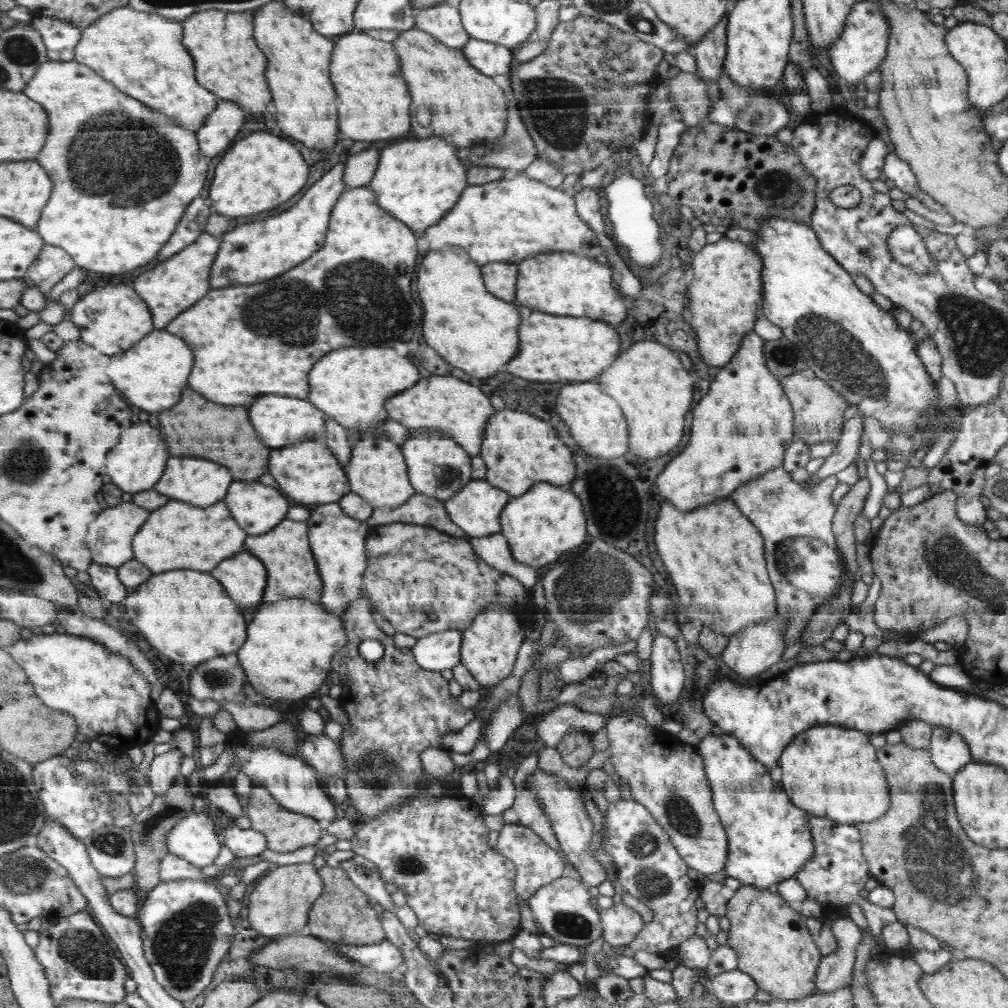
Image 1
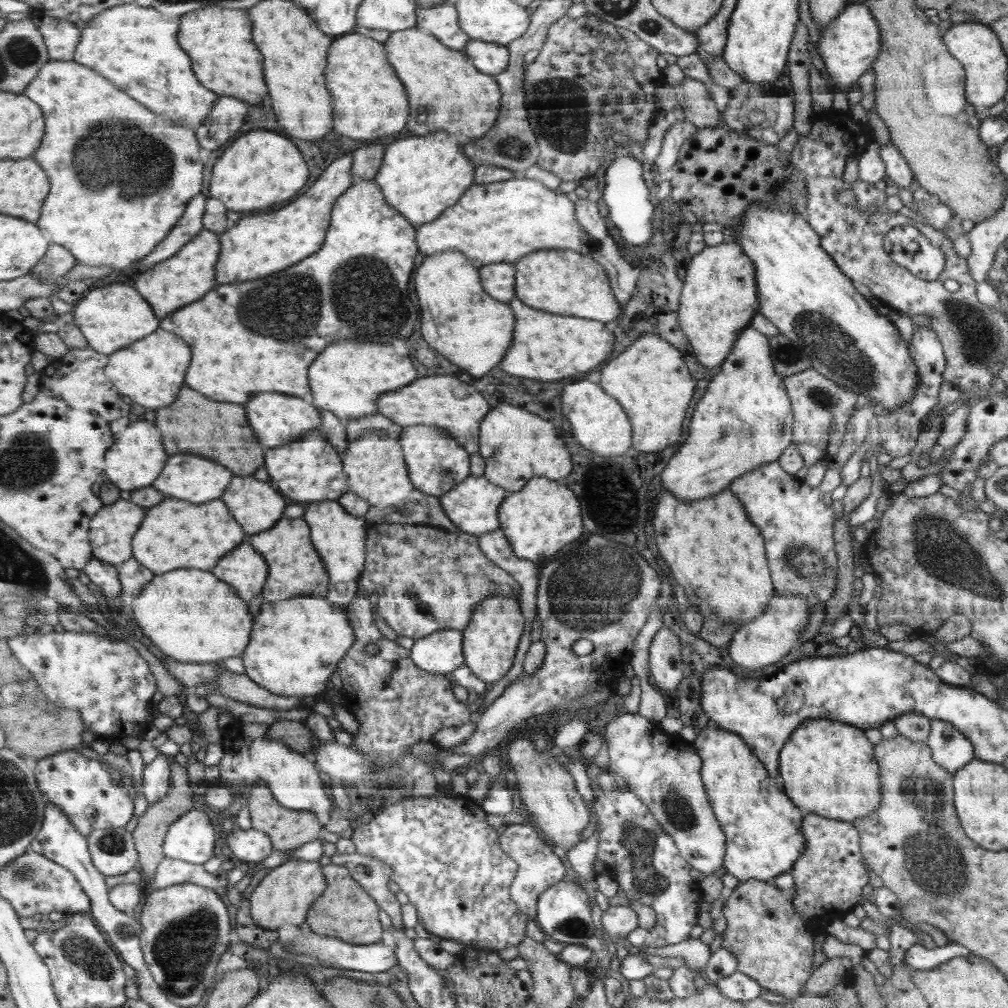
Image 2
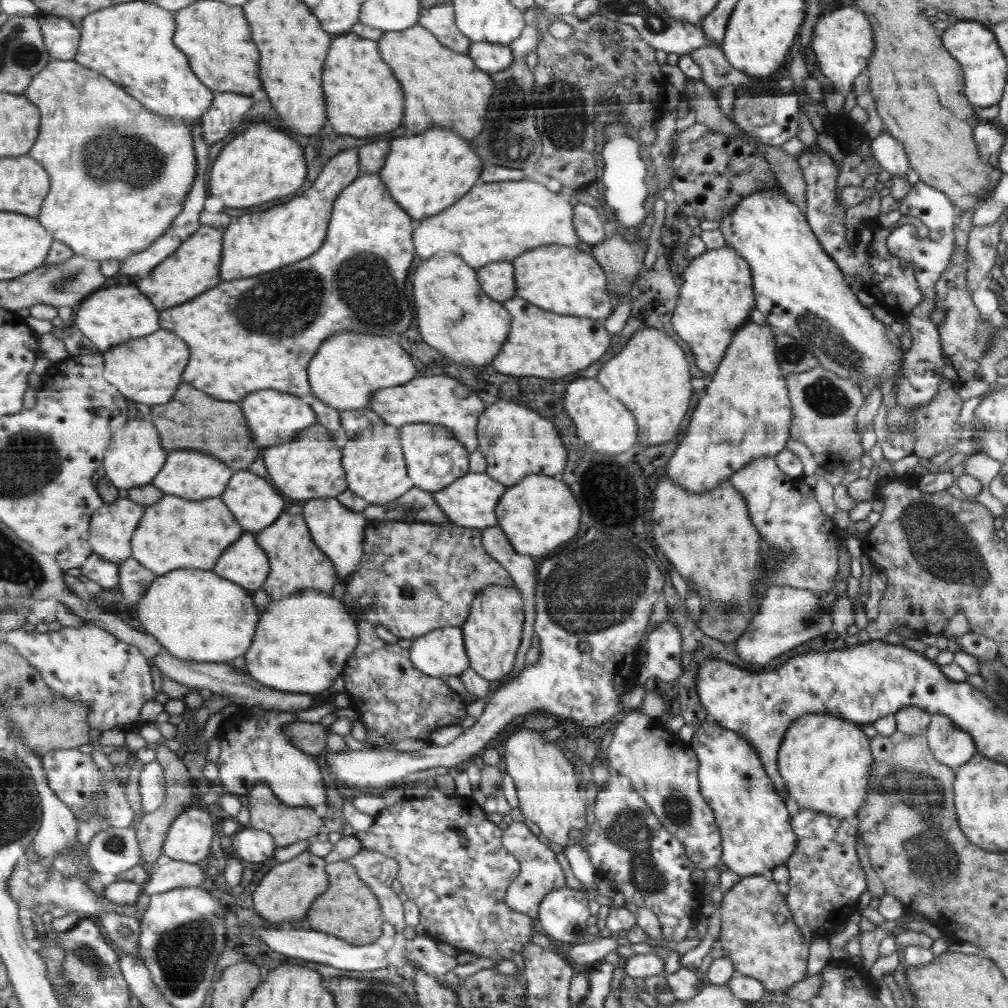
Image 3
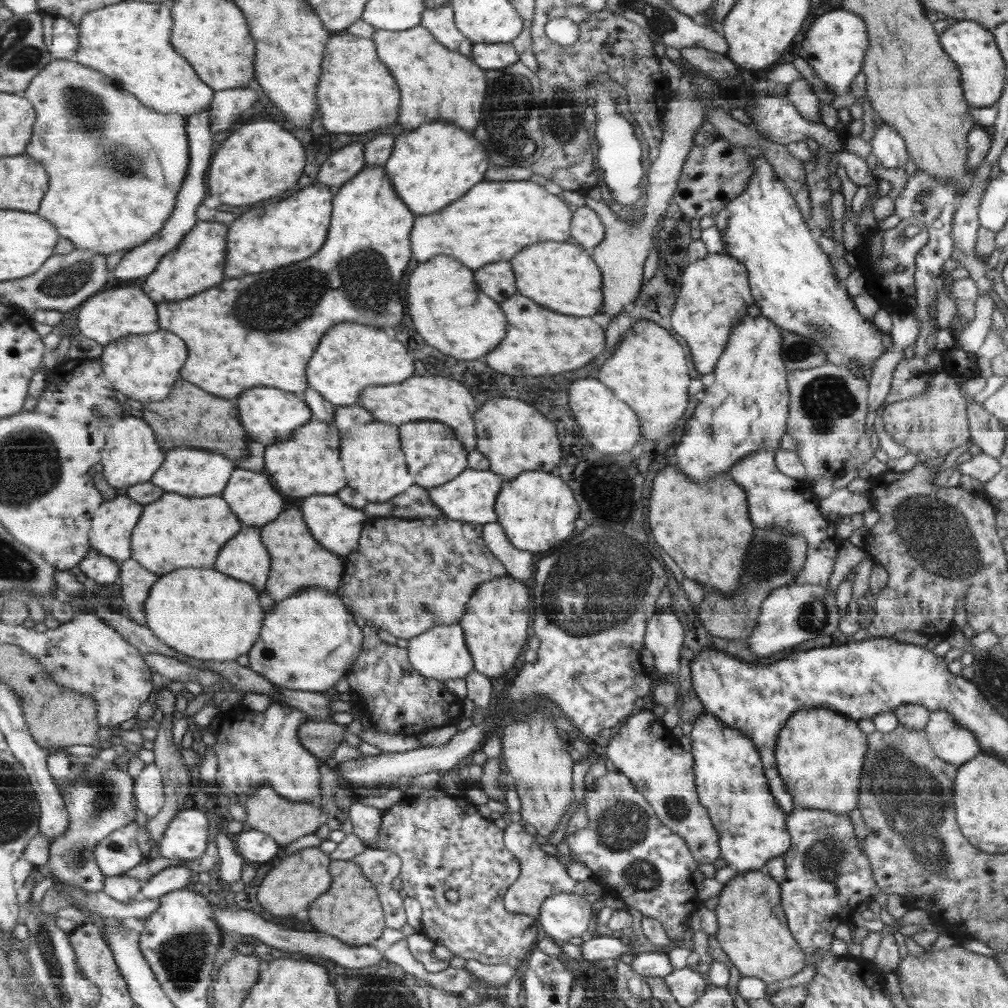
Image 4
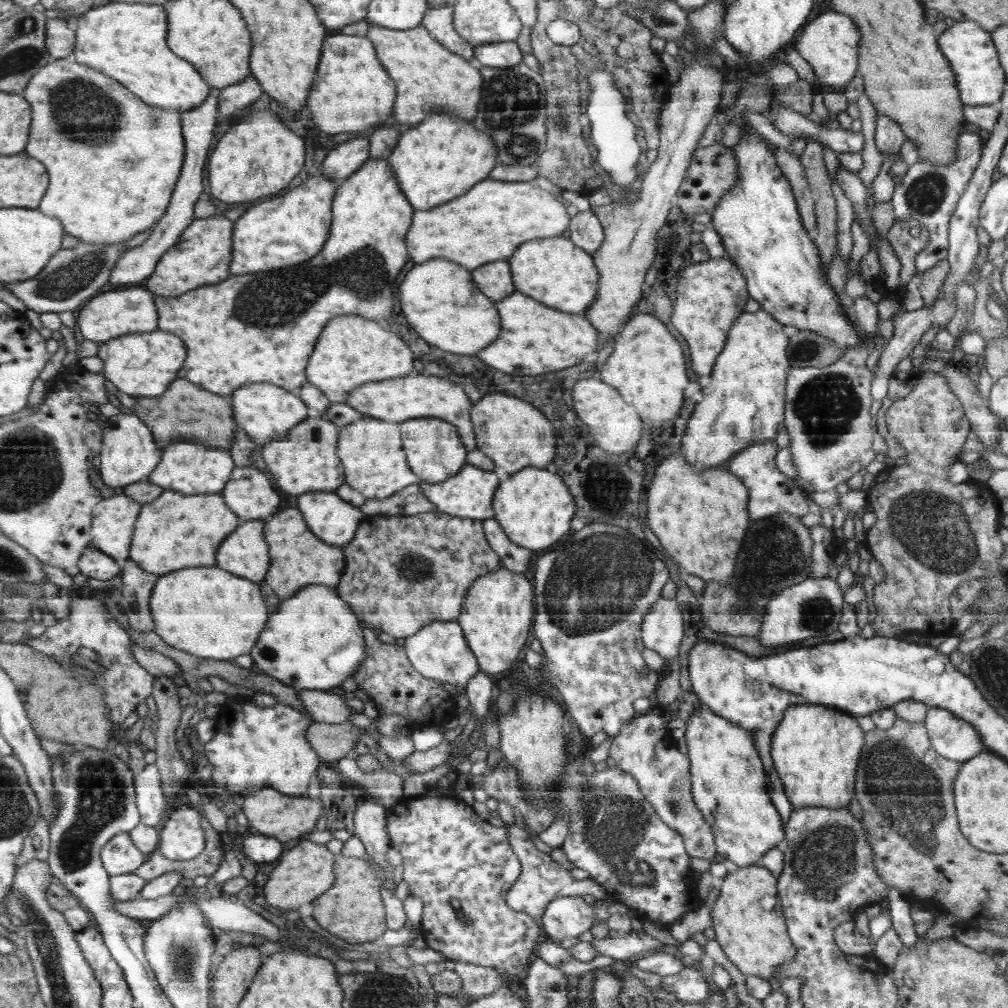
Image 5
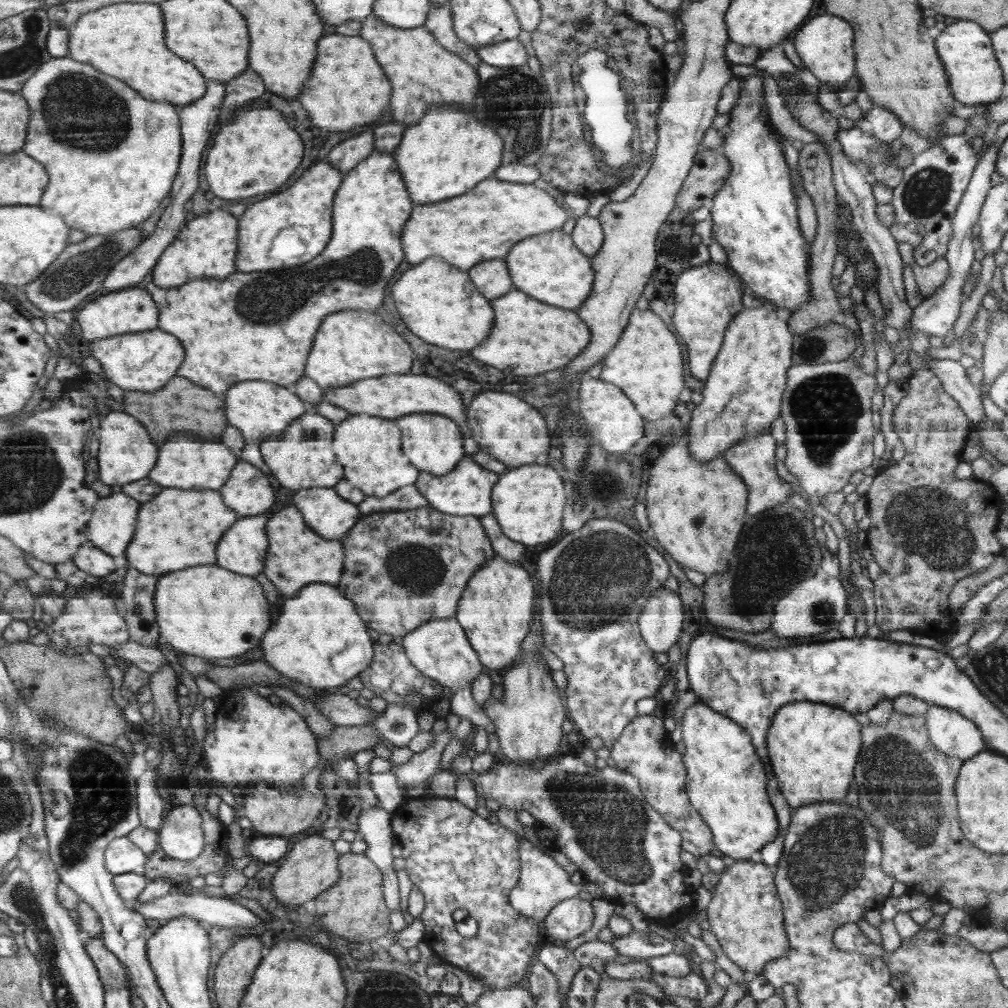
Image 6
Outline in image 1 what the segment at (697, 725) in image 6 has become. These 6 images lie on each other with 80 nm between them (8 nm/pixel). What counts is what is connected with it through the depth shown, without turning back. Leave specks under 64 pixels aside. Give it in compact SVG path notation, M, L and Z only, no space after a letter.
M717 730L710 736L705 736L698 746L700 752L704 752L704 764L708 764L707 779L712 784L712 792L716 792L715 811L720 812L719 819L724 820L723 826L730 839L730 854L727 855L724 868L728 876L737 878L742 885L754 884L756 888L773 889L779 882L798 874L815 854L809 814L792 802L782 784L770 777L767 766L756 760L743 747L738 737L722 734Z

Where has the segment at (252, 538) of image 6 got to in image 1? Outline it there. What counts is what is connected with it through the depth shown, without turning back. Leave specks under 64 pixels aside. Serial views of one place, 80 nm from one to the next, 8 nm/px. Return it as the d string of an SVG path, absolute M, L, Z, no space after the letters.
M242 552L232 560L224 560L211 574L223 582L242 609L262 603L263 592L270 578L263 561L248 552Z

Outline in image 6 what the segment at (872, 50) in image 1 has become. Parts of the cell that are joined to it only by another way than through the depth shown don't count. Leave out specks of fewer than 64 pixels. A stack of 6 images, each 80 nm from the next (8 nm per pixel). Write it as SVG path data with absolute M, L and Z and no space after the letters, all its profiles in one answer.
M832 14L816 15L792 38L796 52L806 68L821 82L846 82L856 70L854 62L854 30L848 22Z

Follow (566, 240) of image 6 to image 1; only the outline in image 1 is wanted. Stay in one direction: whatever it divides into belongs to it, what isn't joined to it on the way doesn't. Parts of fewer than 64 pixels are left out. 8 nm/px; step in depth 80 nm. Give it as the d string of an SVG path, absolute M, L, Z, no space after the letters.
M573 252L540 254L532 260L520 262L520 296L518 304L528 304L540 312L552 312L566 316L588 316L611 326L626 319L626 306L618 291L612 286L610 266L594 262L591 257Z

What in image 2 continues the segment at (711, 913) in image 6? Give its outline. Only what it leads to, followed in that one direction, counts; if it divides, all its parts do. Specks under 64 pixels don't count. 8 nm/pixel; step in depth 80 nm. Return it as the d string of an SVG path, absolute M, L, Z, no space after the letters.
M752 878L739 883L723 906L726 930L722 933L722 948L737 962L737 971L747 974L768 991L787 999L800 997L811 978L810 966L815 958L815 943L806 930L804 920L794 914L786 894L774 884Z

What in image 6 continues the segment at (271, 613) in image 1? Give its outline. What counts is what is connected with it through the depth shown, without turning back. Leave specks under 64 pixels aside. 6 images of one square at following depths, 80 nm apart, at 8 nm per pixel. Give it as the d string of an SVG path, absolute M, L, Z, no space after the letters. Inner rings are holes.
M325 583L308 584L290 600L286 600L284 610L279 616L263 636L263 642L259 644L262 650L261 660L298 684L334 689L348 682L350 678L362 674L373 659L372 640L354 601L348 600L334 586ZM352 646L356 646L358 652L362 650L362 660L354 664L352 674L338 674L338 668L332 664L332 658L342 652L348 652L348 648L352 650Z

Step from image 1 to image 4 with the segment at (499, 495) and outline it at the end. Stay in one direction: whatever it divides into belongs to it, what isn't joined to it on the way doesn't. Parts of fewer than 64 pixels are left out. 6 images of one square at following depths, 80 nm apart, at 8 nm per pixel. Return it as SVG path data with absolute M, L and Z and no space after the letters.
M468 467L467 471L452 481L432 490L428 490L429 496L435 505L440 508L443 515L451 520L462 520L468 523L484 525L496 523L498 514L495 512L496 500L499 491L503 489L503 481L496 473L488 470L473 470Z

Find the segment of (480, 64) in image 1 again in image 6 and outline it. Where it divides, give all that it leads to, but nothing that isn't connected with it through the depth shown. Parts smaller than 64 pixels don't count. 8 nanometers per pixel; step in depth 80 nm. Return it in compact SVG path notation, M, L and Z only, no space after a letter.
M518 39L505 40L503 43L496 43L478 48L482 67L485 64L490 66L515 66L518 69L523 68L530 58L524 49L524 45Z

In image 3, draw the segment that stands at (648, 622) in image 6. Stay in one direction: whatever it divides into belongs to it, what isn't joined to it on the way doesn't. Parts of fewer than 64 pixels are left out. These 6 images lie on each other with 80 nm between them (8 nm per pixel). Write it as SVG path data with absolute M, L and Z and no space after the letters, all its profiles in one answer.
M671 619L657 624L646 639L647 658L641 667L645 678L655 684L672 682L682 674L682 637Z

